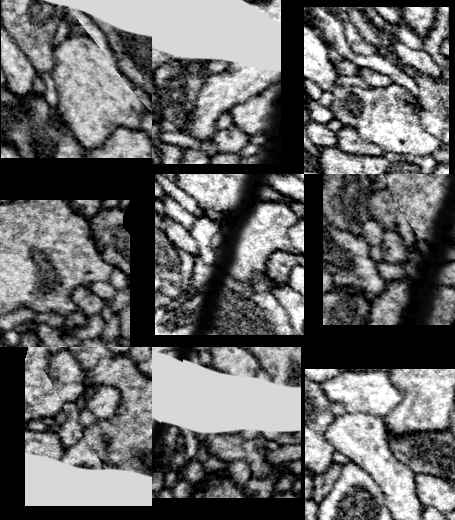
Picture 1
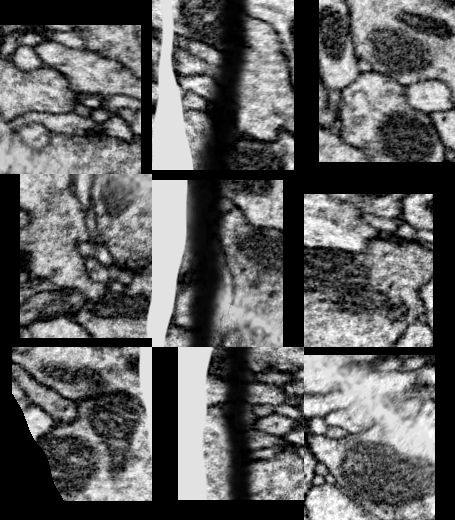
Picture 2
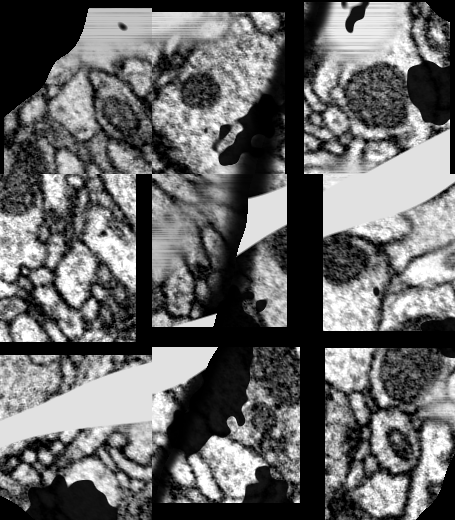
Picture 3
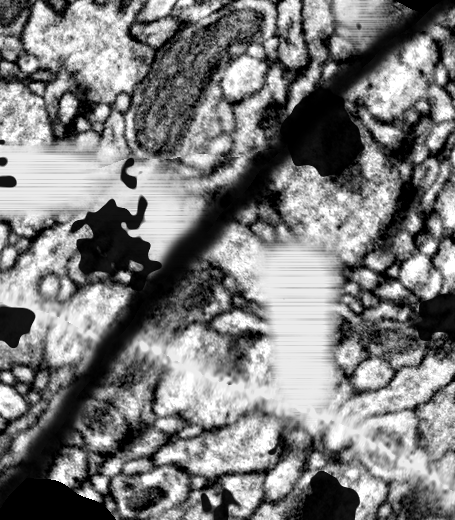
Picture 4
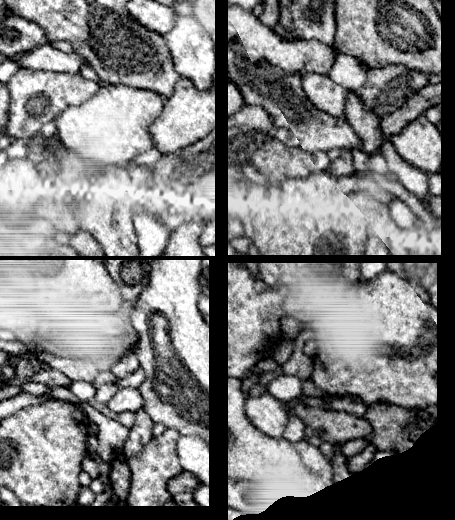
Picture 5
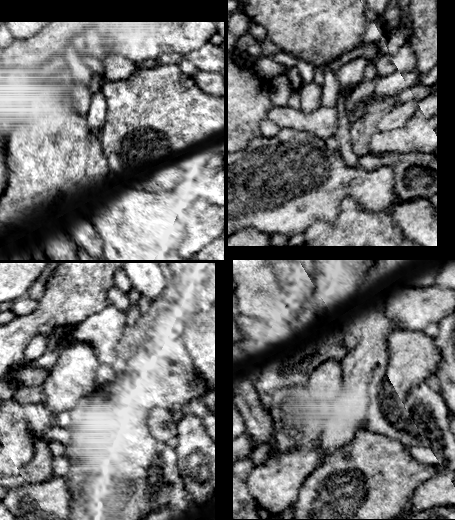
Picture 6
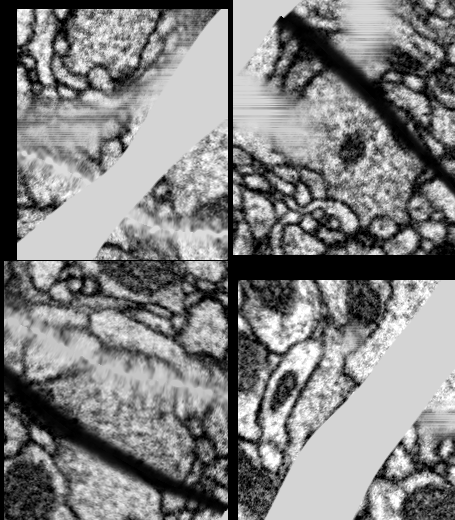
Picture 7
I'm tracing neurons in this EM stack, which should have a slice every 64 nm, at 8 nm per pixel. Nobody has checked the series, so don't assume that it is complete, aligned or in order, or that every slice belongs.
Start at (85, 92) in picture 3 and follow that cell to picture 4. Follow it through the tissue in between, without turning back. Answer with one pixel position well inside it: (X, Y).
(244, 75)

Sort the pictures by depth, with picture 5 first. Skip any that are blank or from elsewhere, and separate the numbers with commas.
5, 1, 6, 4, 2, 7, 3

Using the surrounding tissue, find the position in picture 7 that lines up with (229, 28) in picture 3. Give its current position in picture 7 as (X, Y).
(412, 205)

